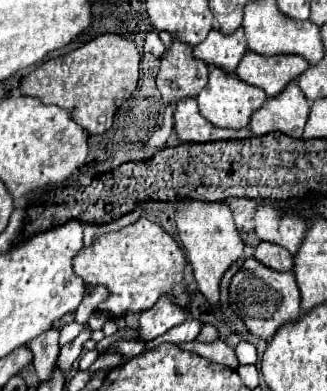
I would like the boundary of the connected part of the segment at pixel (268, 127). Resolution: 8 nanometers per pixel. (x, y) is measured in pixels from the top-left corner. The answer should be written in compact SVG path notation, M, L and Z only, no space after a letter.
M290 83L284 93L276 99L266 99L264 107L260 107L250 119L252 135L268 135L268 133L284 133L294 139L300 139L304 133L304 123L308 121L310 105L302 91L298 91L296 83Z

